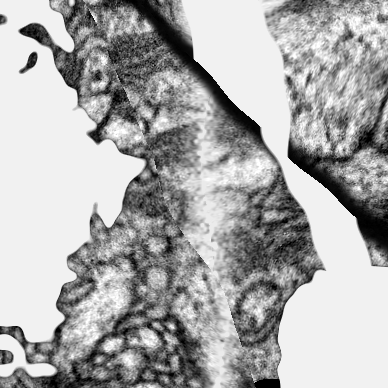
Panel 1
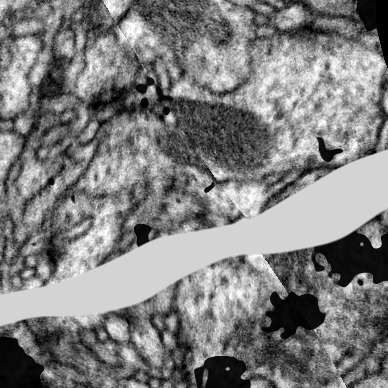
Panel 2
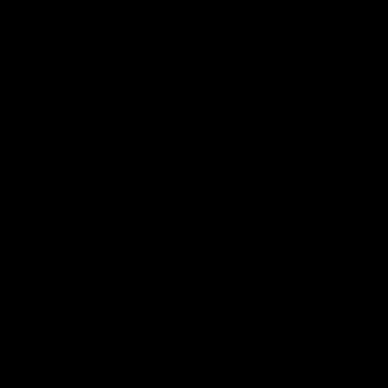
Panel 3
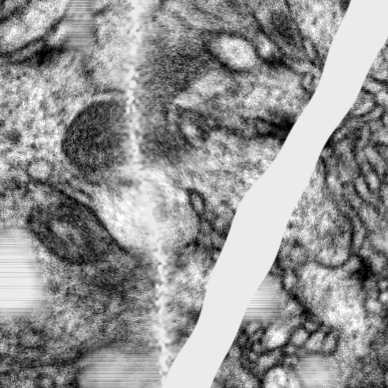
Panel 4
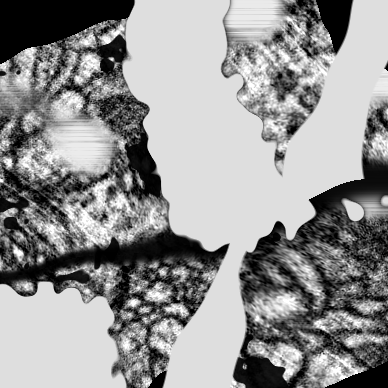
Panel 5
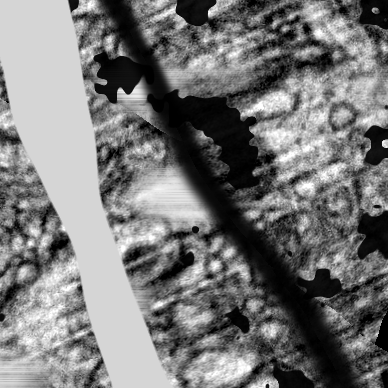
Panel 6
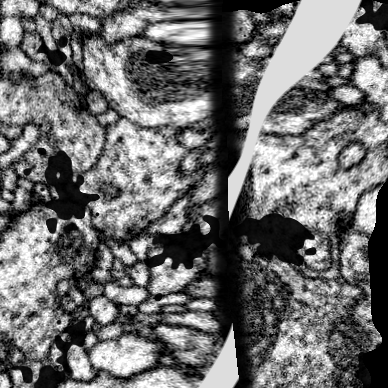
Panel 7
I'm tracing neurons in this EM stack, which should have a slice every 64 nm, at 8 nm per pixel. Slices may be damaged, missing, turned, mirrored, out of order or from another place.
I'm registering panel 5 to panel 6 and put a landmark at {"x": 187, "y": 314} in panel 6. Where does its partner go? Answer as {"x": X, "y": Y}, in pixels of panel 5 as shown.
{"x": 160, "y": 297}

